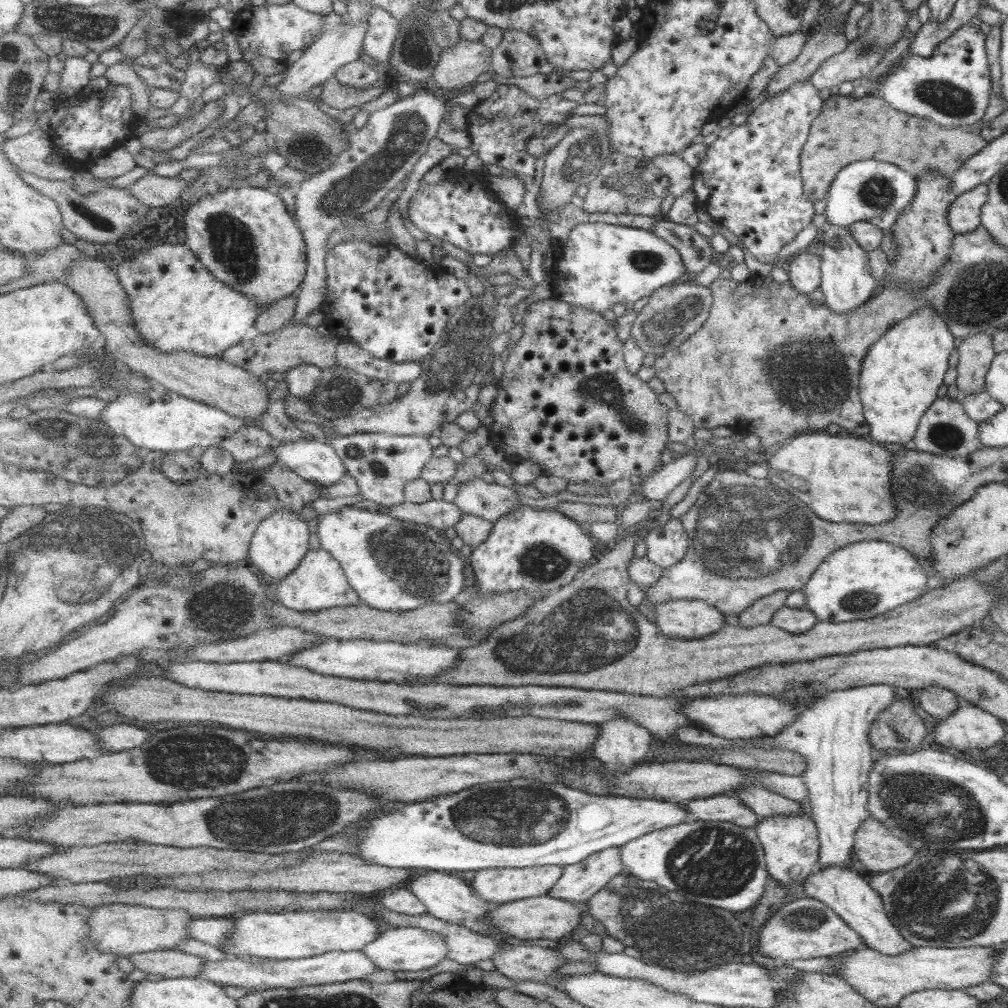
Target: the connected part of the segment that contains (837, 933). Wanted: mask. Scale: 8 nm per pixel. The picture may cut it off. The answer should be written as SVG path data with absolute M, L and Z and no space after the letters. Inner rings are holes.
M804 897L788 903L770 915L759 928L758 951L764 957L770 957L778 967L787 960L806 960L812 957L838 956L848 950L863 947L862 937L852 930L841 916L838 916L827 904L819 900Z

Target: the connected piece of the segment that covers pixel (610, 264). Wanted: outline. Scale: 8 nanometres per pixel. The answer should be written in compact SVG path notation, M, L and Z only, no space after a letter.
M588 222L577 226L572 231L571 239L562 248L563 252L560 255L562 259L557 264L565 278L560 282L556 294L560 291L562 300L601 313L609 311L614 304L626 305L628 302L638 302L646 296L651 297L662 287L678 283L687 272L687 266L680 250L650 229Z

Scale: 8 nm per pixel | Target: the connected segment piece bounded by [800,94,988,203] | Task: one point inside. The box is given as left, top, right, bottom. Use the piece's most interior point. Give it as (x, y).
(848, 129)

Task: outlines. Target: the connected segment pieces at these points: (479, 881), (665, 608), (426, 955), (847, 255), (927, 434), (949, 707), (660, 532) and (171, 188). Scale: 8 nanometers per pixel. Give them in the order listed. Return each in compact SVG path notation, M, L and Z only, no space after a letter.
M560 866L483 869L471 885L483 899L508 904L549 895L562 875L564 867Z
M674 600L656 606L656 622L670 637L701 639L727 626L724 613L702 600Z
M385 927L382 936L376 940L376 943L370 944L363 952L380 969L394 972L399 970L414 972L440 966L440 962L444 962L446 958L450 957L451 950L446 936L439 932L430 932L429 930L416 927Z
M826 223L822 229L824 246L822 246L819 286L820 292L823 294L822 303L832 312L844 314L862 306L875 295L880 287L878 281L870 273L869 254L848 232L847 227Z
M949 397L937 400L921 416L913 441L920 452L929 452L942 457L966 457L981 447L979 439L980 424L972 420L960 401Z
M940 687L922 688L914 694L918 704L930 715L930 719L943 720L950 716L959 706L955 692Z
M672 518L664 526L655 525L647 532L645 539L649 548L647 557L665 569L681 563L686 558L688 551L692 548L692 536L682 521L682 518Z
M152 170L126 189L130 189L136 198L145 202L149 207L158 208L158 206L168 206L172 202L178 202L189 189L189 185L192 188L192 182L186 182L177 176L160 176Z

